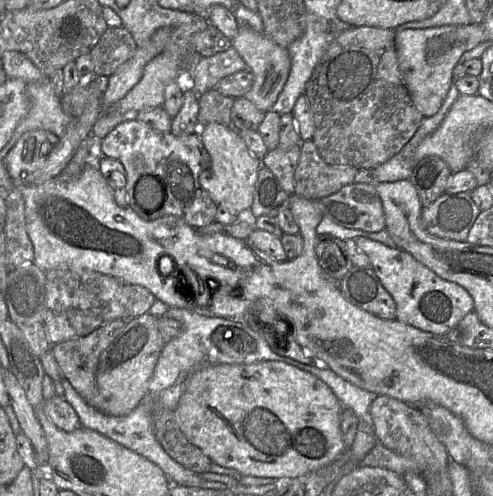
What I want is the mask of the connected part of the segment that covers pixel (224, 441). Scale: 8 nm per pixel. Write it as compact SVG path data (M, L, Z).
M259 361L251 364L216 364L205 365L195 370L186 389L174 410L175 419L186 438L216 464L237 470L241 475L263 478L299 478L333 463L345 452L345 444L340 428L340 416L343 405L321 379L295 366L279 361Z

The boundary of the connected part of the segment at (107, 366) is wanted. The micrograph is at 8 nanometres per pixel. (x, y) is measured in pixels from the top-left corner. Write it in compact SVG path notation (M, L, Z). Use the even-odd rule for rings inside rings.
M144 314L129 318L121 332L101 354L96 372L95 409L109 416L125 416L147 394L161 351L166 343L158 329L159 317Z

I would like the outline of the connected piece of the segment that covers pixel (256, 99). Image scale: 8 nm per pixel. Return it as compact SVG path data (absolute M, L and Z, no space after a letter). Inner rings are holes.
M239 25L236 36L231 39L234 48L247 65L247 69L253 75L253 85L245 97L259 110L268 112L275 104L279 94L288 79L291 59L287 48L276 44L263 32L256 32L249 26Z

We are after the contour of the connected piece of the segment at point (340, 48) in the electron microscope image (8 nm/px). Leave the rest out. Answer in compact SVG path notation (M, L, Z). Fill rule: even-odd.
M360 26L342 32L315 66L304 94L314 120L312 140L321 158L331 166L351 166L366 170L386 163L411 140L424 119L414 106L403 81L393 29Z

